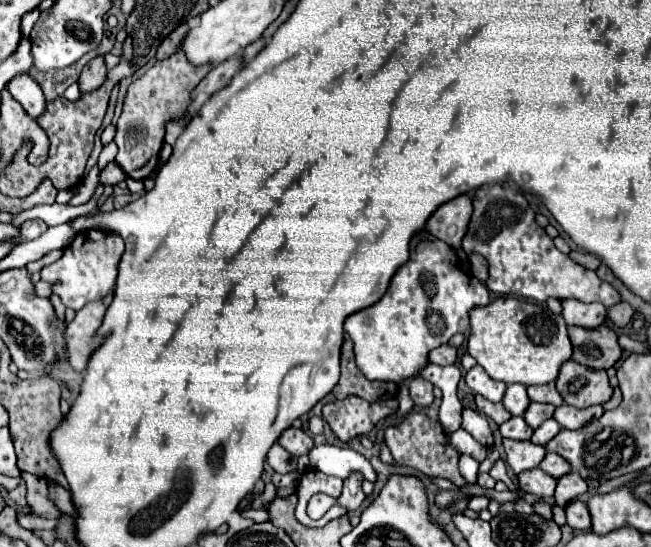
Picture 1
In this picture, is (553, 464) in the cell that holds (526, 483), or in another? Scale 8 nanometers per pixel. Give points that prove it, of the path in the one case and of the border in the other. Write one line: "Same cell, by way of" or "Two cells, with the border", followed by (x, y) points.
Two cells, with the border (539, 466), (546, 474), (549, 474), (551, 475), (551, 477), (557, 479)

